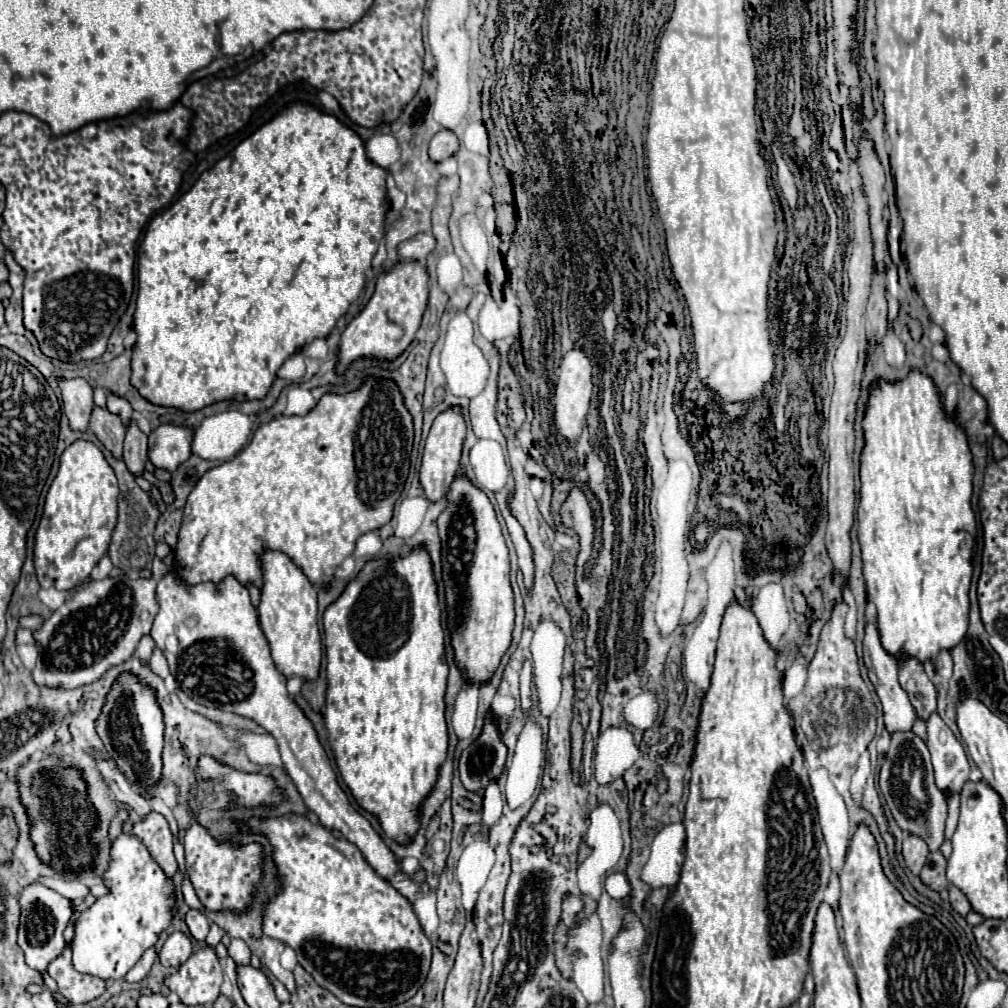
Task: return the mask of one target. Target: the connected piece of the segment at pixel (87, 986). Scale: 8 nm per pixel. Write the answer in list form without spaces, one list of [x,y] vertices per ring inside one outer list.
[[[66,946],[60,958],[50,962],[48,974],[56,980],[60,994],[72,1004],[90,1002],[104,992],[104,980],[92,978],[88,974],[80,974],[74,970],[70,960],[70,946]]]

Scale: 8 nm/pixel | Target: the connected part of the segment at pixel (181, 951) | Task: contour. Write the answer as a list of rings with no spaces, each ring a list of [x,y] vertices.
[[[172,932],[164,942],[158,958],[166,968],[178,968],[192,954],[192,940],[182,932]]]

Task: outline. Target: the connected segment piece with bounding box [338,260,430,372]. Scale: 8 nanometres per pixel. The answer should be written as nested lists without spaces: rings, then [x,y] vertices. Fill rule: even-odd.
[[[402,260],[390,270],[382,272],[376,280],[376,290],[370,302],[342,332],[338,372],[344,372],[350,362],[362,356],[390,360],[406,350],[408,344],[414,340],[416,330],[420,328],[422,314],[428,304],[428,282],[430,276],[424,262],[416,260]]]

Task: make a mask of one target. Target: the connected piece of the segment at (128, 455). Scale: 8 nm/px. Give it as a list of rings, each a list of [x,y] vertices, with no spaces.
[[[130,420],[126,426],[126,440],[124,440],[124,460],[128,470],[136,476],[142,474],[144,462],[148,456],[148,436],[138,428],[136,420]]]

